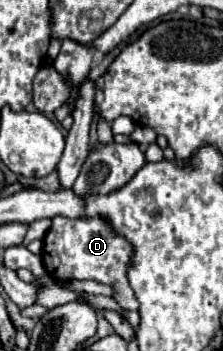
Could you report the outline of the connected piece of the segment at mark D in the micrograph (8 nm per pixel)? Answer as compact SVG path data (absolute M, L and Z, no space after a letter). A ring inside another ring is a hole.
M56 215L52 219L52 225L48 233L44 235L44 247L42 247L42 261L48 271L48 275L56 281L72 281L72 279L90 279L104 285L110 285L114 289L112 299L118 301L118 305L124 311L138 311L138 301L134 297L134 291L128 283L128 269L132 267L132 243L118 235L110 221L104 217L76 217L68 219L62 215Z

